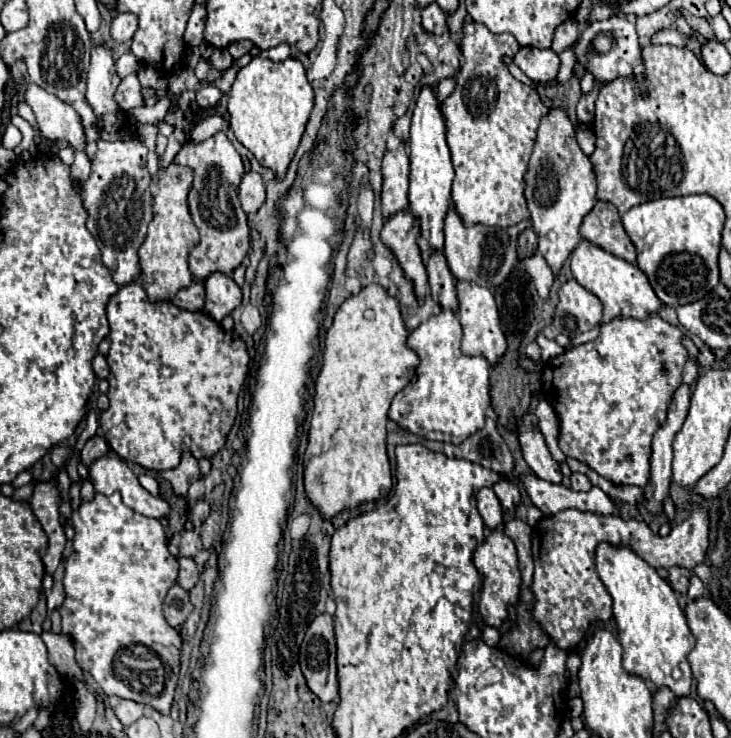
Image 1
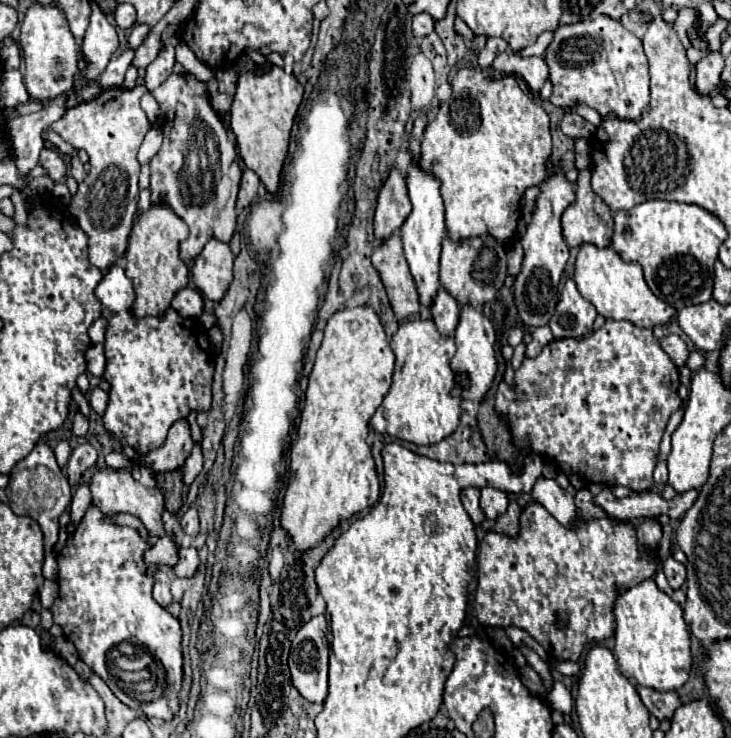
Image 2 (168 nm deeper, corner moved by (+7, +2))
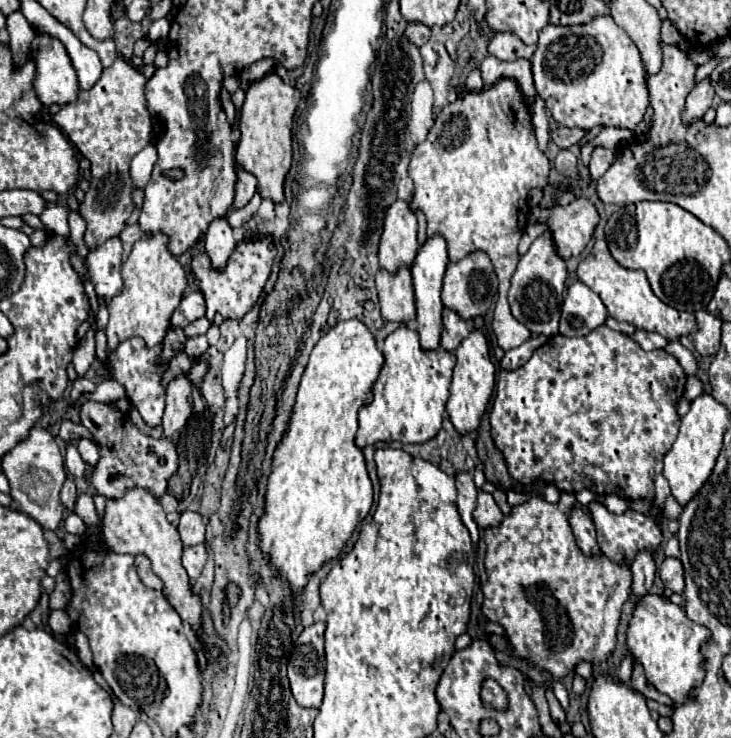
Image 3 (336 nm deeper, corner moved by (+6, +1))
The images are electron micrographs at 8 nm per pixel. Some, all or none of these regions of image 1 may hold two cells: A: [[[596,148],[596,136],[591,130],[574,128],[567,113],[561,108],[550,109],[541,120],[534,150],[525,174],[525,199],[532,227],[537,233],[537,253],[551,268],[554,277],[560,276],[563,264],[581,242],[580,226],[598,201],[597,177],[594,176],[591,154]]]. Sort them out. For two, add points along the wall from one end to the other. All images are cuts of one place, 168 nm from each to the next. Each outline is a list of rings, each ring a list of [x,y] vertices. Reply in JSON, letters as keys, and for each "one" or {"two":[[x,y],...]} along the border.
{"A":{"two":[[576,129],[575,139],[578,146],[589,157]]}}

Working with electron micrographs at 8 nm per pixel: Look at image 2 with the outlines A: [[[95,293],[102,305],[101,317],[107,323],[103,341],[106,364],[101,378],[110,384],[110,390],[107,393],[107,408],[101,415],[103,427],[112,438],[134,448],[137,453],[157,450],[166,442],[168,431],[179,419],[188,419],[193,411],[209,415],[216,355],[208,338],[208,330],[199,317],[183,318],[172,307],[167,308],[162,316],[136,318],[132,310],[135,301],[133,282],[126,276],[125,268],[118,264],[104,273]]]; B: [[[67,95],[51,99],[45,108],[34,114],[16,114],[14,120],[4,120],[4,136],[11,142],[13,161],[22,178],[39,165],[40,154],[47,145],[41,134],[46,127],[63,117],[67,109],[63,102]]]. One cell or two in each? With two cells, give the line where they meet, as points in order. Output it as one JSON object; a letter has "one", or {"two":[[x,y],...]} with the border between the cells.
{"A":"one","B":"one"}

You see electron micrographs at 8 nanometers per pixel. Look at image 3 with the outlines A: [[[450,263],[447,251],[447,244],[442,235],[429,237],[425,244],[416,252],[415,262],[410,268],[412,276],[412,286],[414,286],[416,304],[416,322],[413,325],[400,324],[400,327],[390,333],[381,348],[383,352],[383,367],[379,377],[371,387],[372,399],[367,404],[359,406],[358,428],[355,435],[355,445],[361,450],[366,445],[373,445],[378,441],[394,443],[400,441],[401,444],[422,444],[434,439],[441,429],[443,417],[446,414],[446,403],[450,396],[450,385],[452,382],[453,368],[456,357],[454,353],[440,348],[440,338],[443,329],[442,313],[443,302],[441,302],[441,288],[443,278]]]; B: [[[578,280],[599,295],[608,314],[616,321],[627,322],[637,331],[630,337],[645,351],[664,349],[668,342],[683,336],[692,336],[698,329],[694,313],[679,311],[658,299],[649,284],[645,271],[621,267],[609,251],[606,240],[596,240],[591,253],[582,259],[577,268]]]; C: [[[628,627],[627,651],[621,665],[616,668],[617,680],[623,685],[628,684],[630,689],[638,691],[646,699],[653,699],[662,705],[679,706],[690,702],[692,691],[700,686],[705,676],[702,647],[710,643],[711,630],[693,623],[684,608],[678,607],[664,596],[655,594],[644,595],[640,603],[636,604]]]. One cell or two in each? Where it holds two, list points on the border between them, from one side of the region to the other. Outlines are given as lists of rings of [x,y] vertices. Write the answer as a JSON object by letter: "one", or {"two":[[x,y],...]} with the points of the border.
{"A":{"two":[[414,325],[420,346],[423,349],[432,350],[440,348]]},"B":{"two":[[637,329],[642,328],[658,332],[668,341]]},"C":{"two":[[628,683],[632,664],[636,661],[642,667],[645,677],[673,705]]}}

